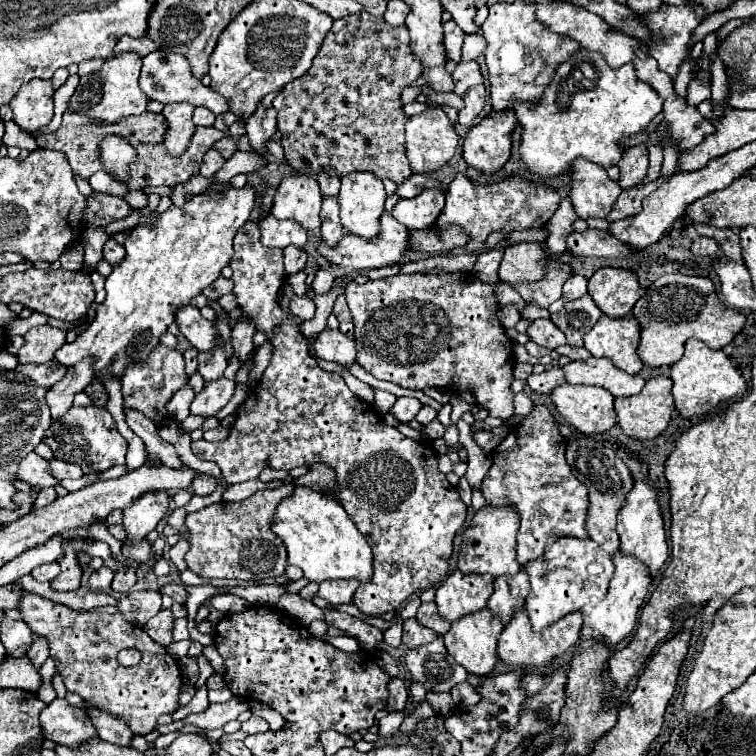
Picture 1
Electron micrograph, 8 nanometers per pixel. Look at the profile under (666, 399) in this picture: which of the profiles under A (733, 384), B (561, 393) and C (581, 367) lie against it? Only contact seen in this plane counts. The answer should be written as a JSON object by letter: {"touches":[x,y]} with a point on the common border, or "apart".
{"A":{"touches":[671,393]},"B":{"touches":[614,410]},"C":{"touches":[632,395]}}

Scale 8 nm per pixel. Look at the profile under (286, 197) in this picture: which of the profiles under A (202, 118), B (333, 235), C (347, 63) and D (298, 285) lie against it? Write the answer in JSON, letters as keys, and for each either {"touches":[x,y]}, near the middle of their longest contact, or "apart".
{"A":"apart","B":{"touches":[319,212]},"C":{"touches":[304,173]},"D":"apart"}

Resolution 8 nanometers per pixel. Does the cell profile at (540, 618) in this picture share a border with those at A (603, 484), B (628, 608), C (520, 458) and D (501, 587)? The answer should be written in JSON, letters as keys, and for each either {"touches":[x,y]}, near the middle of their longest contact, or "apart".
{"A":{"touches":[599,545]},"B":{"touches":[608,584]},"C":{"touches":[553,542]},"D":{"touches":[529,584]}}

